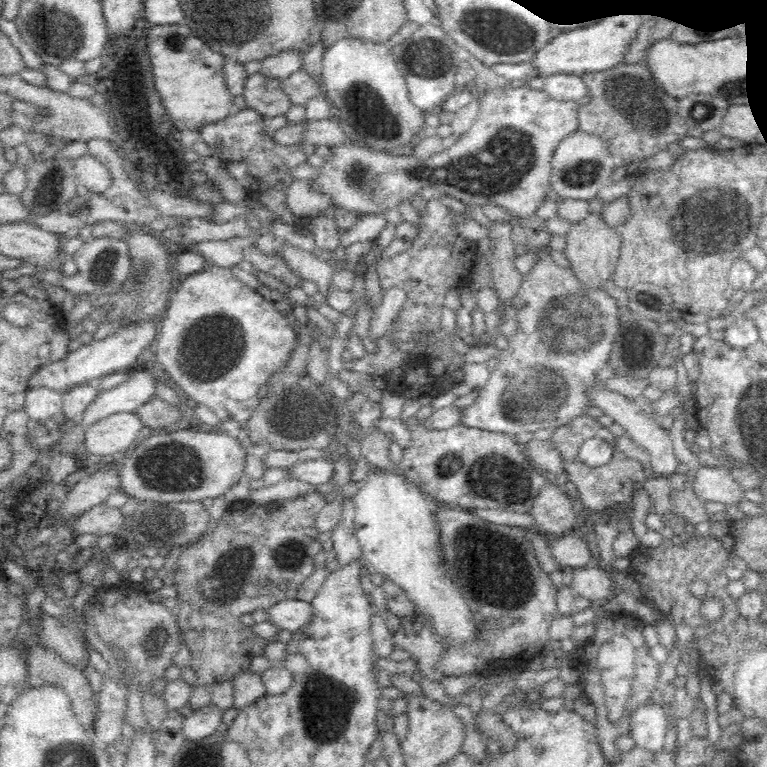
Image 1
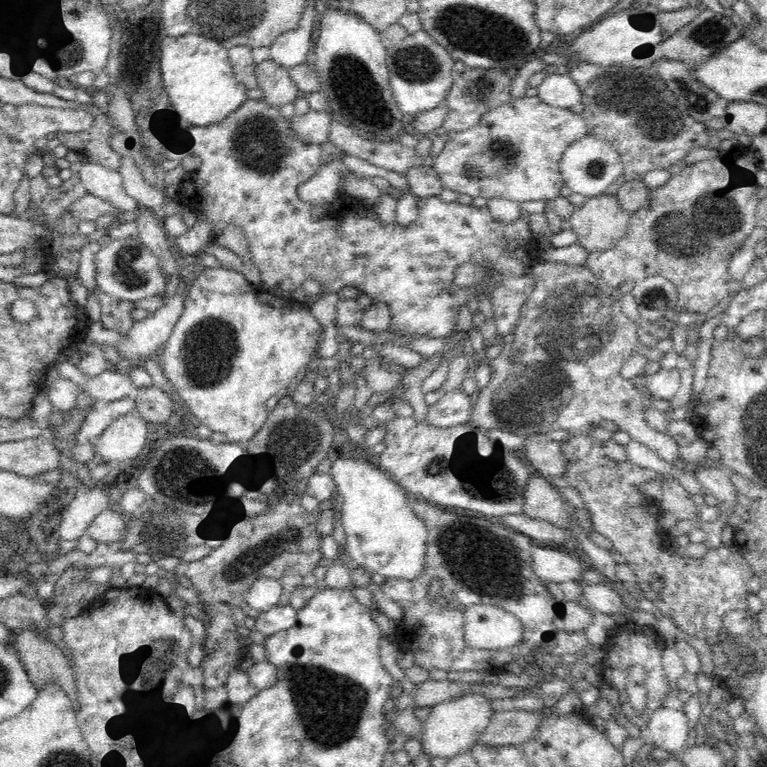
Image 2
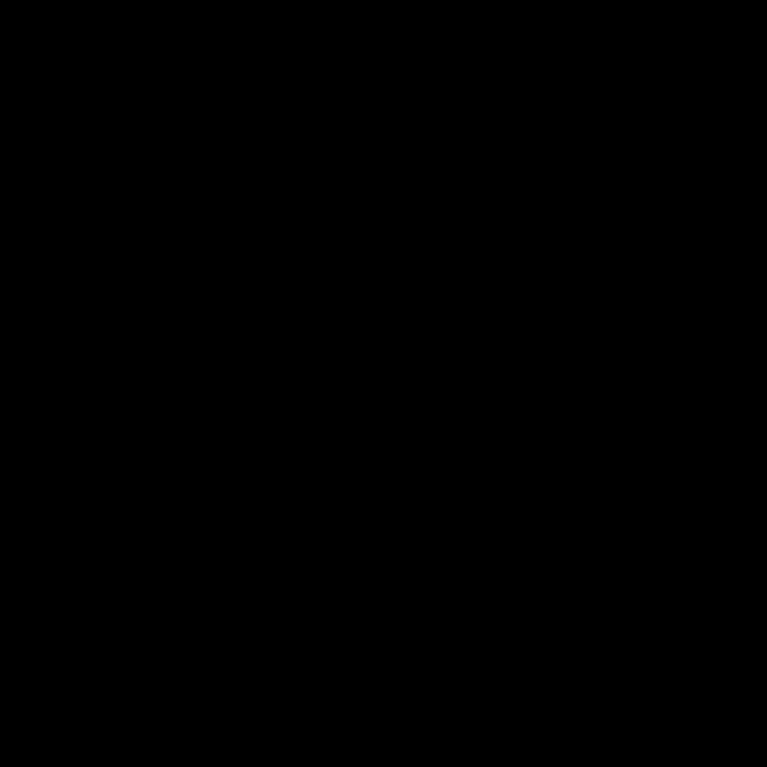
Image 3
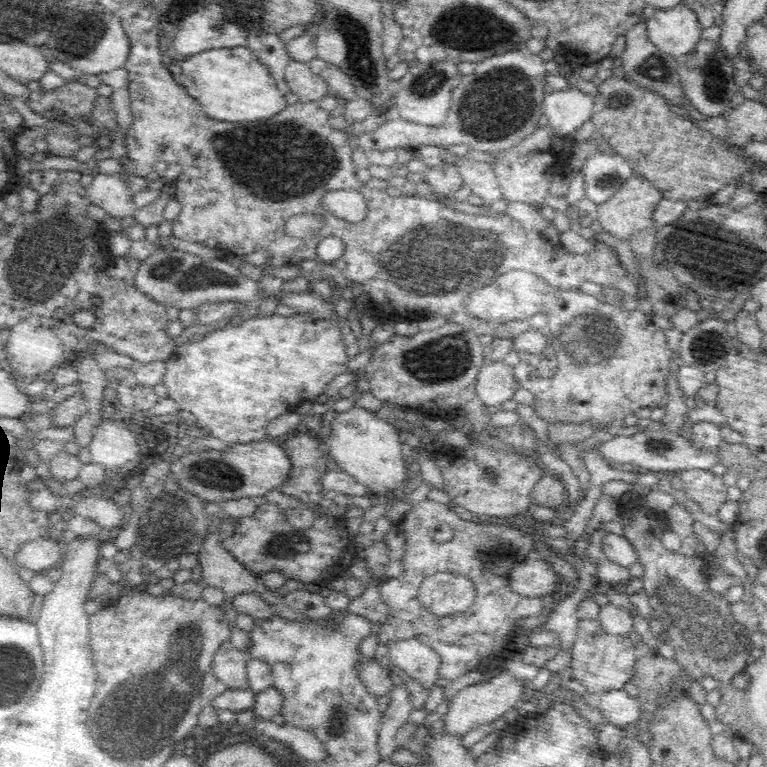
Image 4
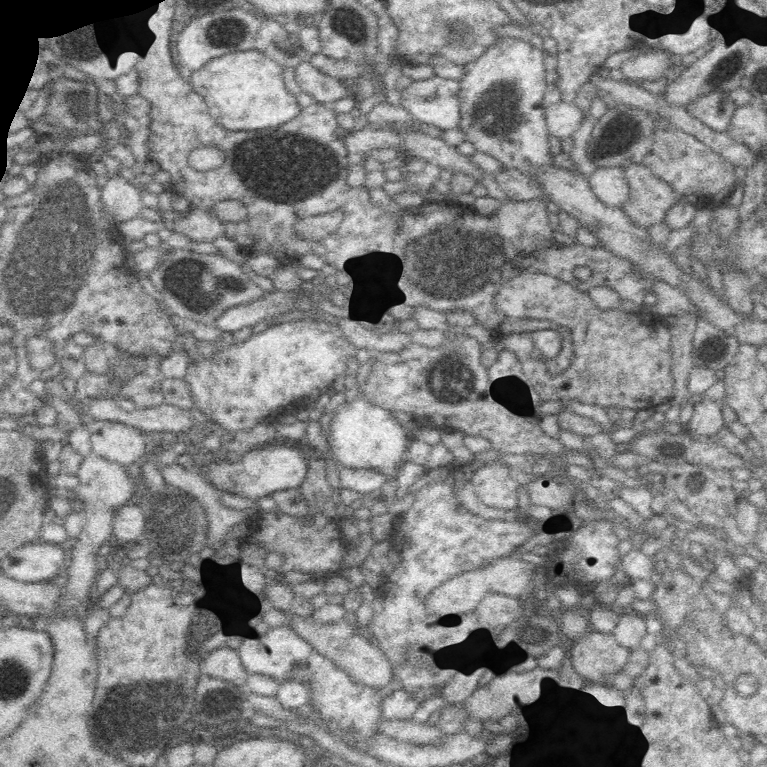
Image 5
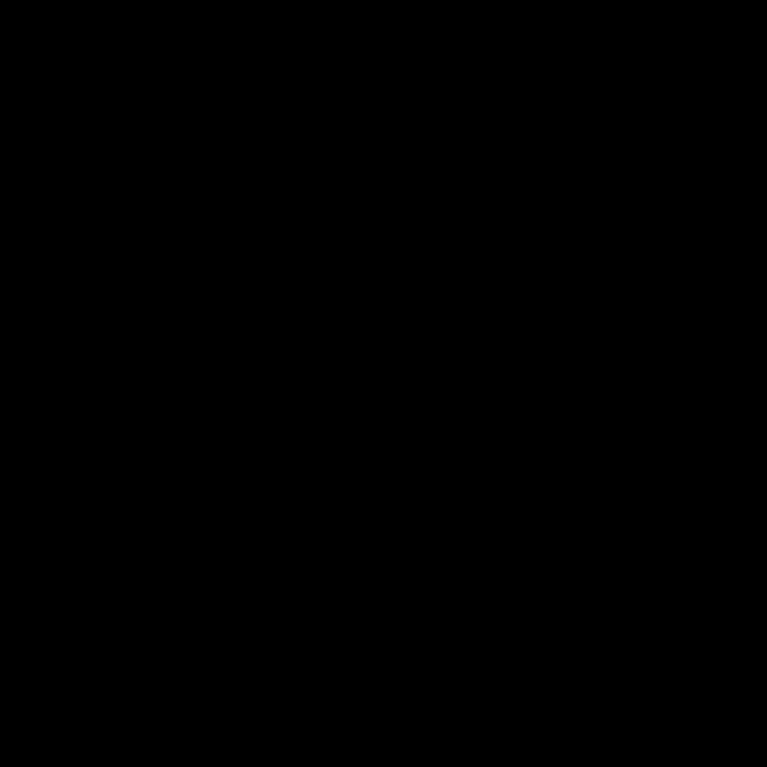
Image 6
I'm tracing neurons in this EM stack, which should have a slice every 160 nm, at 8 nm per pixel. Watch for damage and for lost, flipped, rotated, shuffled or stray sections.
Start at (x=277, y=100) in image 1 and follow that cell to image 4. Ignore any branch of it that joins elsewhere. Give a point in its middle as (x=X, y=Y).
(x=309, y=87)

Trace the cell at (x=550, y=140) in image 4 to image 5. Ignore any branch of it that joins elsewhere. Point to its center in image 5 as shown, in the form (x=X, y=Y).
(x=518, y=187)

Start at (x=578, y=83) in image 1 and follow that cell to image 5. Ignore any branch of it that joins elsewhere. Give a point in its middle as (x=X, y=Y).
(x=563, y=119)

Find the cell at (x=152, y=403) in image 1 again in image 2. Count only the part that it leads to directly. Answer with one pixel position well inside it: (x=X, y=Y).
(x=152, y=404)

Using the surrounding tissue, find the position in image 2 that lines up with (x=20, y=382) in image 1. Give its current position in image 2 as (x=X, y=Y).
(x=33, y=376)

